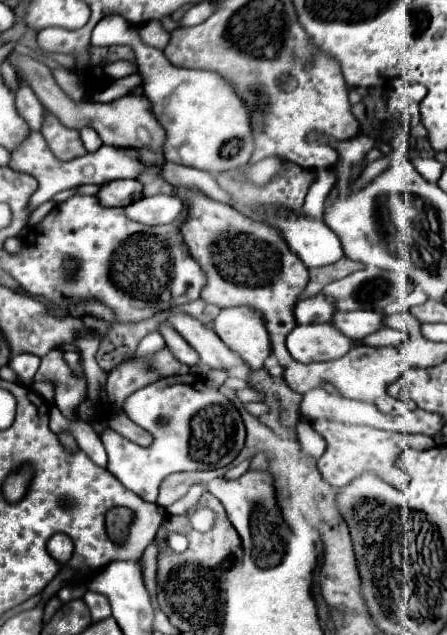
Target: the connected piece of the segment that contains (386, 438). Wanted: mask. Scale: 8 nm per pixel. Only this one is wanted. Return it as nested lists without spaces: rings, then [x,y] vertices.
[[[317,418],[311,420],[311,426],[315,428],[315,432],[319,432],[325,442],[327,442],[327,450],[325,454],[317,460],[317,468],[323,476],[323,480],[335,488],[343,488],[345,484],[349,484],[355,476],[363,474],[363,472],[375,472],[377,476],[381,476],[383,480],[387,480],[389,484],[397,484],[399,488],[407,488],[409,484],[409,476],[399,468],[397,458],[401,454],[399,446],[395,444],[395,440],[391,440],[391,436],[385,430],[377,430],[373,426],[357,426],[357,424],[345,424],[345,422],[337,422],[337,420],[327,420],[327,418]]]

